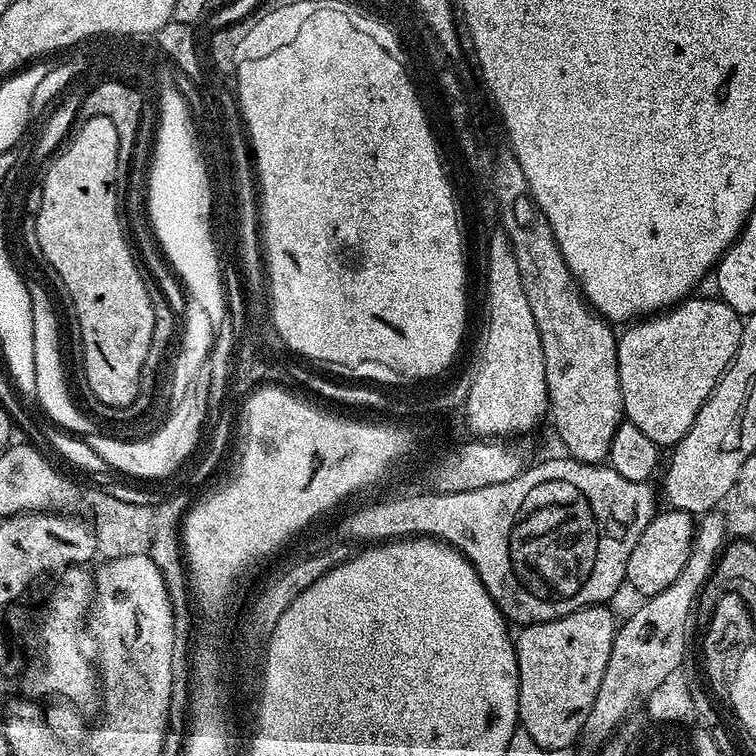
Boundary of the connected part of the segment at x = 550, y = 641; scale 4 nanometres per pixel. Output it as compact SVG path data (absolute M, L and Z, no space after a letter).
M593 606L591 608L583 608L577 612L566 614L557 620L550 622L542 622L541 624L526 624L519 629L520 633L515 633L514 643L516 646L516 657L518 658L518 674L520 675L520 685L518 686L518 710L520 718L519 727L526 730L526 734L530 734L530 738L534 738L534 742L538 742L538 746L549 750L555 748L568 748L574 745L580 739L580 733L584 730L584 723L590 714L590 706L594 706L594 698L598 695L598 686L602 686L602 674L606 674L606 662L610 662L610 650L612 649L612 639L616 637L617 621L612 621L611 607Z

